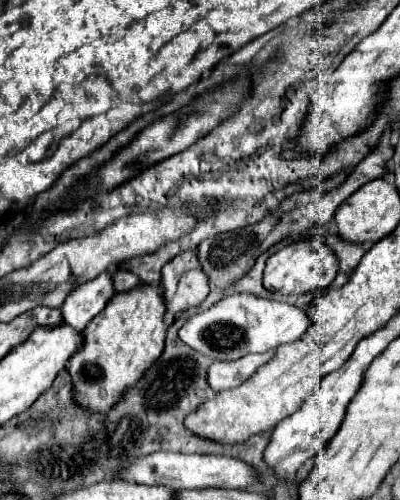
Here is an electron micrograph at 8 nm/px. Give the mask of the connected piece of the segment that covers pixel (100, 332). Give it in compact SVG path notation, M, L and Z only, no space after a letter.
M145 284L141 286L141 290L135 290L135 294L115 294L107 302L105 310L101 310L101 314L97 314L97 318L93 318L93 322L89 322L89 326L83 330L85 342L81 350L69 358L73 400L77 406L105 414L107 410L113 410L123 400L121 396L125 394L125 390L135 386L163 352L165 330L167 330L163 316L165 316L165 304L161 302L161 286L153 288Z

